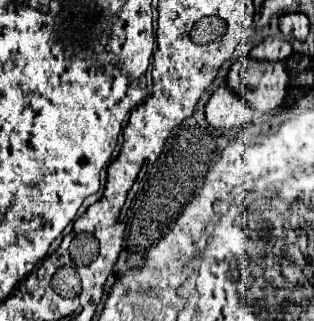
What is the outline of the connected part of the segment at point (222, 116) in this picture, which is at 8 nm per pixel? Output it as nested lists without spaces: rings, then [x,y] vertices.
[[[218,88],[206,104],[206,120],[218,130],[238,130],[252,122],[252,108],[230,88]]]

